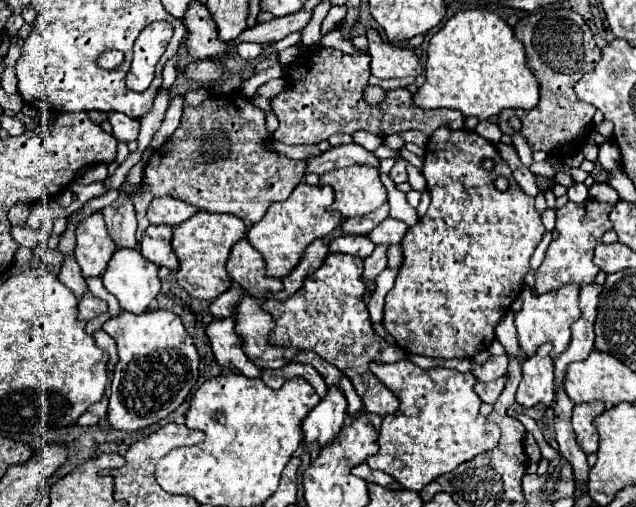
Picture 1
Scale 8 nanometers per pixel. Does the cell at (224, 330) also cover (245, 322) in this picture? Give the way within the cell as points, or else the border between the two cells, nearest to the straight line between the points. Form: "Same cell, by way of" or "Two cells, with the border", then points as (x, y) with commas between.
Two cells, with the border (234, 316), (236, 319), (235, 330), (238, 334), (241, 344), (243, 345), (245, 354), (252, 360), (252, 363), (255, 363), (261, 369)

